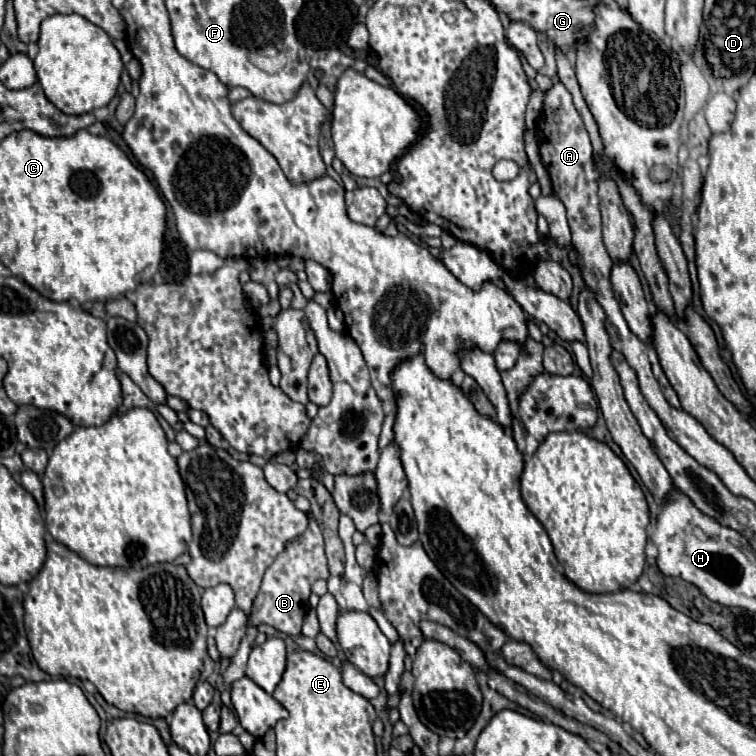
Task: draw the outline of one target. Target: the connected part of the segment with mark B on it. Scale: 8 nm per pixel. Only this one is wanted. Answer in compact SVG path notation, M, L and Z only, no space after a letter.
M315 520L309 522L307 530L303 536L297 536L287 544L283 554L279 554L273 564L265 570L261 590L253 602L251 614L249 614L249 624L259 626L259 624L269 624L277 628L279 632L285 632L289 636L299 636L301 634L301 622L307 612L307 600L311 594L311 584L319 578L327 580L329 568L327 568L327 558L323 550L323 534L317 526Z

